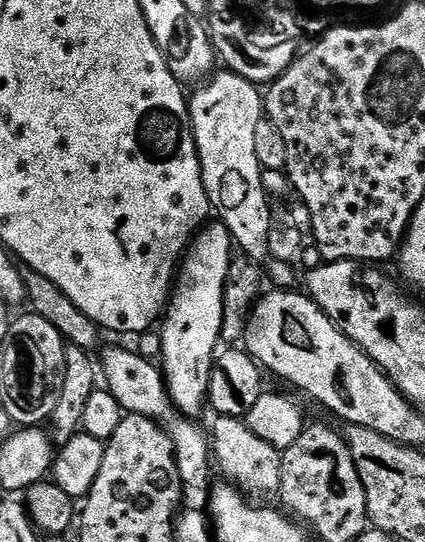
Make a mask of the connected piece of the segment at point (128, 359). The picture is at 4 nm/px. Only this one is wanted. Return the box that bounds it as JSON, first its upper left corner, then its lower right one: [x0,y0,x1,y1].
[99,346,211,511]

